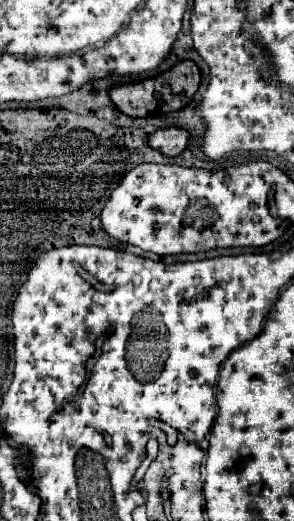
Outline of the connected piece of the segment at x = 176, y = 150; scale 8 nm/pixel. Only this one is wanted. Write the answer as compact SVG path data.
M166 128L148 134L146 144L164 156L178 156L188 146L188 132L182 128Z

